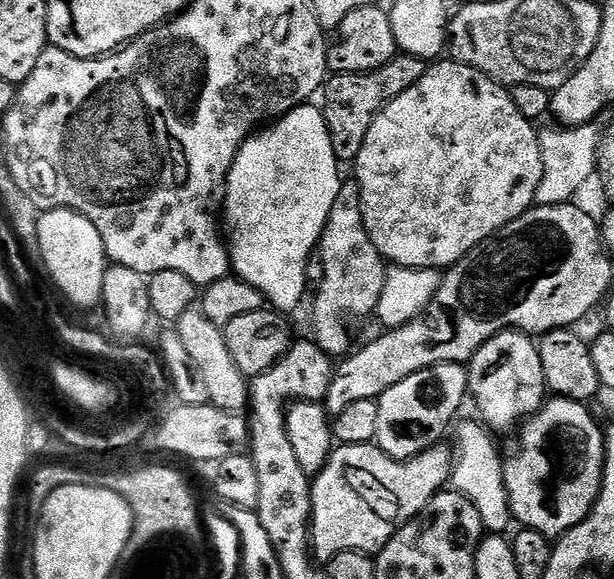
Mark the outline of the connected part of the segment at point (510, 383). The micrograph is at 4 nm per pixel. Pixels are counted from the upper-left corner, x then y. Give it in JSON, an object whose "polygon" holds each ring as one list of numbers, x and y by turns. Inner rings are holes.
{"polygon":[[502,330,474,354,467,367,467,388,479,414,495,430,514,431,543,406,549,391,536,339,522,330]]}

